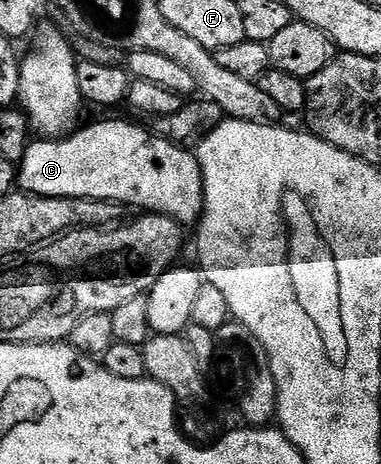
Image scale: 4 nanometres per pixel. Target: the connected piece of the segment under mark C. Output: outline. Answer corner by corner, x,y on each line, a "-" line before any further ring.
129,122
84,126
67,138
30,141
19,164
19,186
24,193
138,206
141,212
166,214
185,228
201,221
203,176
196,153

